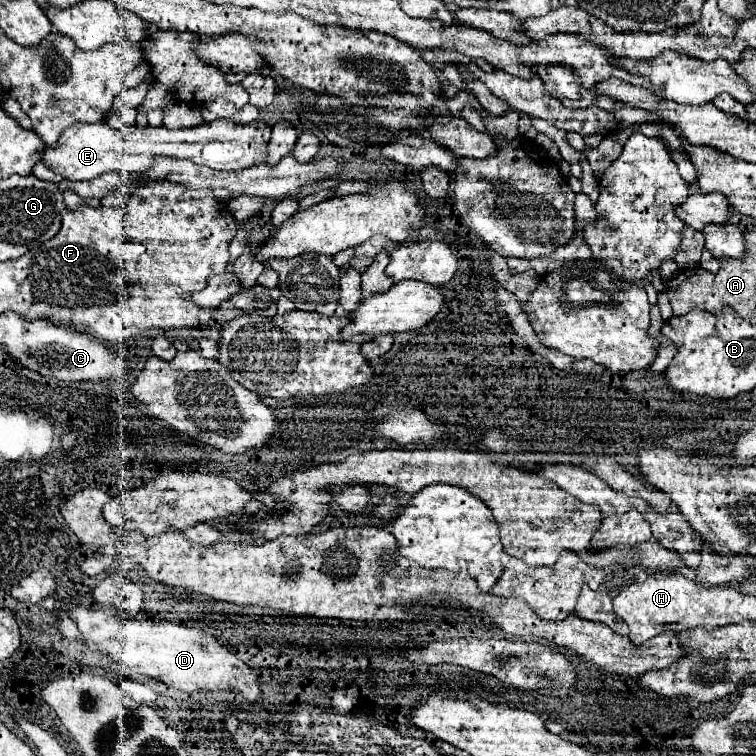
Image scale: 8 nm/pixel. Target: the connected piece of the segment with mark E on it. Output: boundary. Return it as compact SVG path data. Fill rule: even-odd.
M214 120L188 130L170 130L166 126L132 126L130 130L114 130L106 122L86 124L76 122L62 134L58 148L44 150L44 162L50 170L62 174L70 182L84 182L98 178L104 172L140 174L152 168L156 158L190 160L212 170L242 170L264 162L268 154L272 128L264 122L234 124L230 120Z

